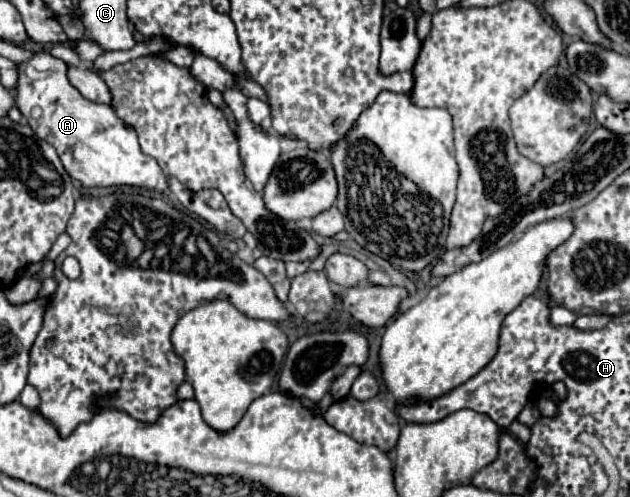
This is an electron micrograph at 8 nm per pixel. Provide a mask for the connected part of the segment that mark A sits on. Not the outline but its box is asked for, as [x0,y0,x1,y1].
[16,51,168,191]

